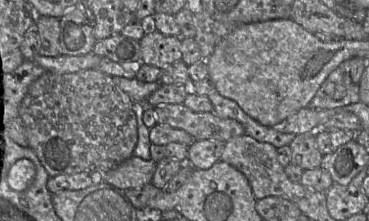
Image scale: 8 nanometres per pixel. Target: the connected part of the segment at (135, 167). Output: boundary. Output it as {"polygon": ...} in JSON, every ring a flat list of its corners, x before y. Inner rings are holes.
{"polygon":[[132,156,117,167,107,171,107,183,124,191,141,189,152,184,157,162,152,159,143,160]]}

